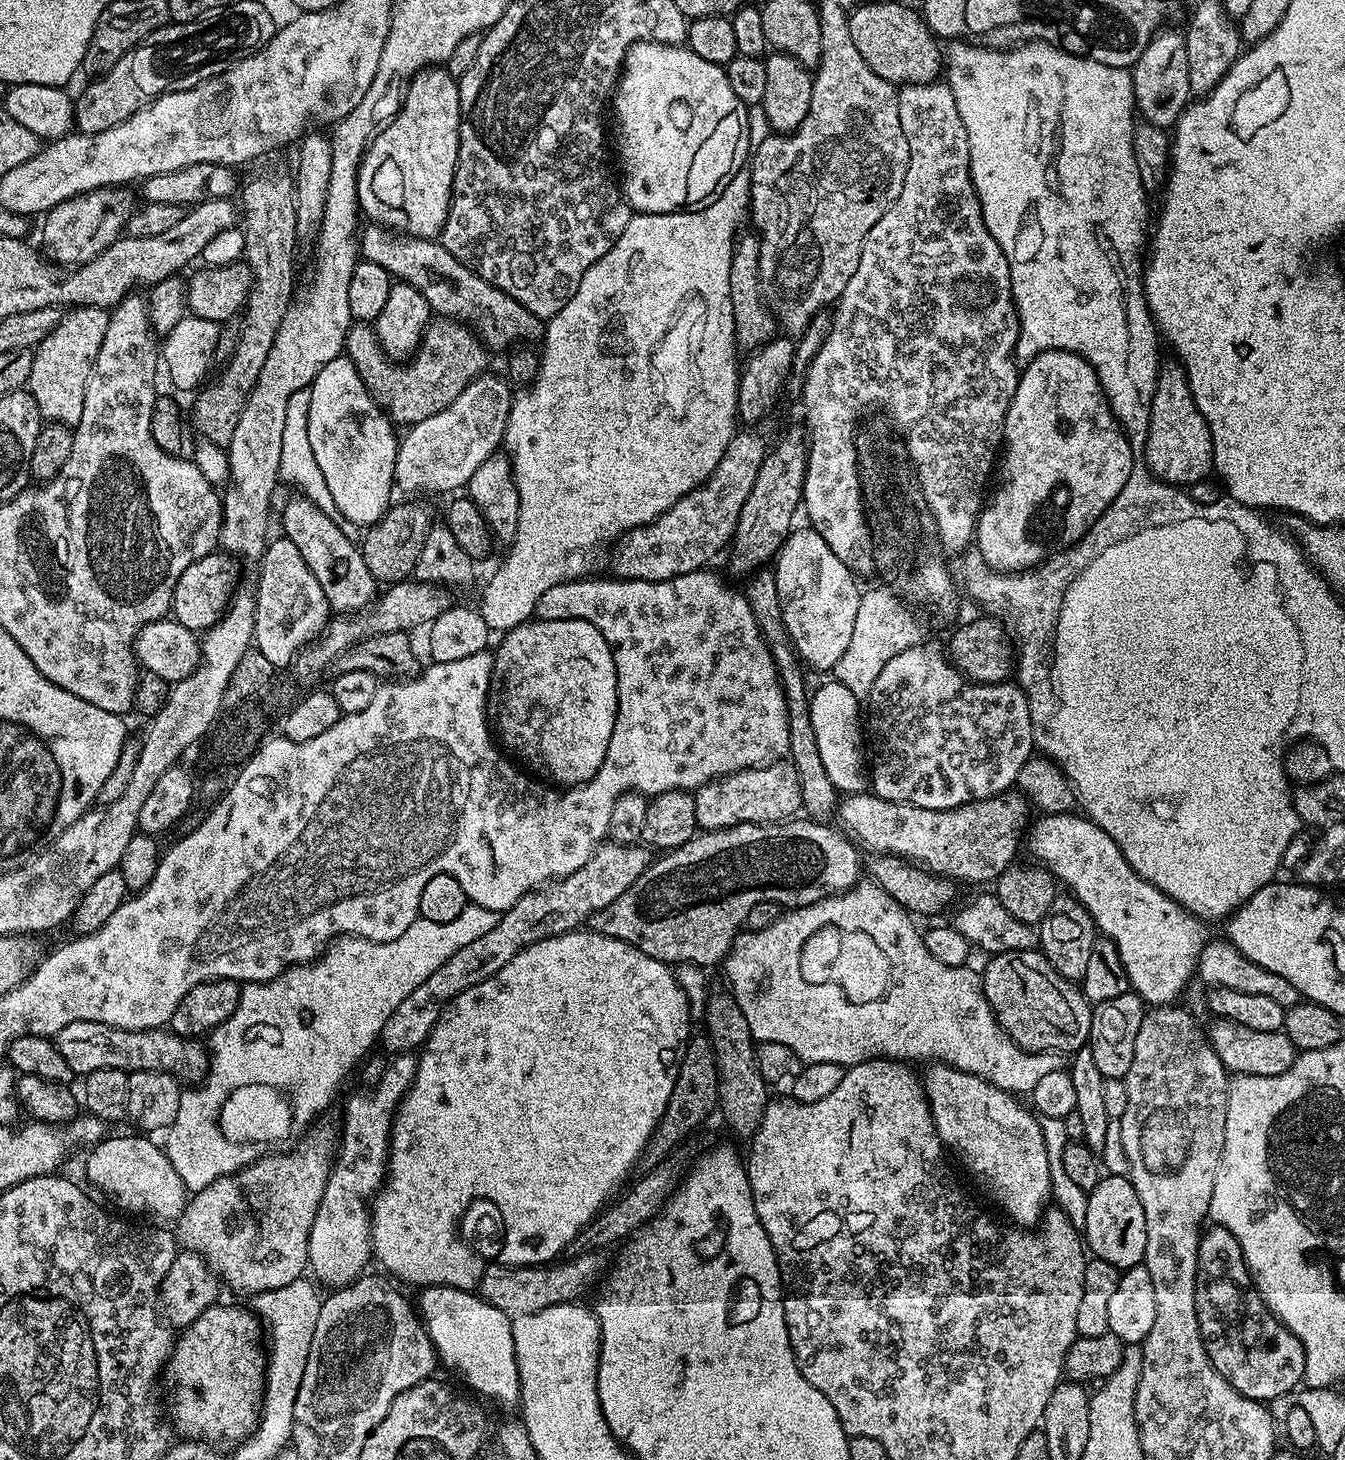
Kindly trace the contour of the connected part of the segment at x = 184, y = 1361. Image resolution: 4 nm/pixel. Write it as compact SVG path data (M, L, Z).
M213 1306L206 1309L201 1316L191 1325L179 1333L175 1341L170 1357L170 1372L172 1368L172 1380L177 1384L176 1388L176 1428L187 1436L187 1439L204 1442L220 1442L216 1440L232 1440L231 1442L243 1442L251 1436L257 1424L260 1423L260 1409L264 1403L264 1385L266 1383L266 1348L260 1345L262 1340L262 1324L255 1312L244 1308L220 1308Z

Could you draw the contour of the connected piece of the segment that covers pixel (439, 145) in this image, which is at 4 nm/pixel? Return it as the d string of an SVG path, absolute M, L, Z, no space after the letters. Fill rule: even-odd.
M429 66L408 81L400 112L364 151L356 179L361 213L396 234L421 236L423 240L439 237L452 201L459 149L457 77L449 74L447 67Z

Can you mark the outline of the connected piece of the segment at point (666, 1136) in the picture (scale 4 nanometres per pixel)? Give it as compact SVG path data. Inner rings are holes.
M693 1035L688 1045L682 1049L678 1078L674 1082L674 1090L670 1100L666 1102L666 1110L658 1122L648 1145L641 1156L640 1164L643 1169L649 1170L656 1165L665 1163L671 1152L707 1118L713 1111L717 1111L719 1101L719 1074L716 1070L715 1051L712 1041L707 1035Z

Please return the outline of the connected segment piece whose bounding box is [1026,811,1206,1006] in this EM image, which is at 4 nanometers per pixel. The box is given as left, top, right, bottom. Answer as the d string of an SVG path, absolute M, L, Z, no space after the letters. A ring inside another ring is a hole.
M1071 811L1052 815L1041 815L1041 820L1031 825L1026 836L1026 848L1033 852L1035 859L1047 868L1061 885L1075 897L1092 916L1095 927L1118 946L1124 963L1124 975L1128 977L1131 991L1135 992L1145 1005L1168 1006L1184 992L1184 987L1197 975L1198 961L1206 935L1201 917L1195 916L1177 900L1170 898L1147 876L1140 876L1124 857L1123 850L1094 821L1083 815L1072 816Z

